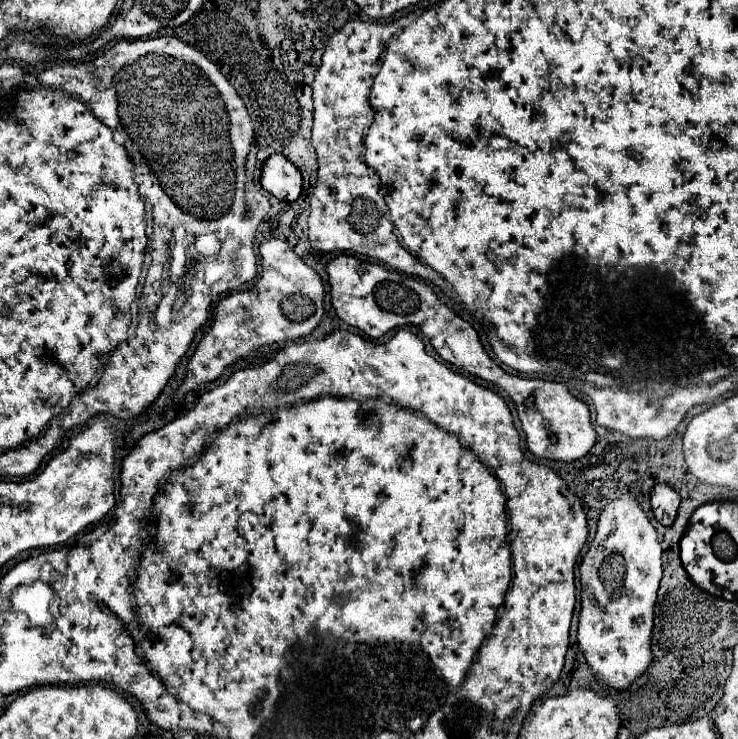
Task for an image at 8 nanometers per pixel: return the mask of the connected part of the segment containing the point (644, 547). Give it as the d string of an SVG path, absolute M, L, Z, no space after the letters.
M624 494L602 510L594 542L590 544L580 564L582 610L580 610L580 624L578 624L578 646L592 674L608 688L626 690L652 662L650 634L652 634L656 592L662 580L660 556L662 556L662 548L660 548L656 530L646 518L646 514L642 512L634 496Z

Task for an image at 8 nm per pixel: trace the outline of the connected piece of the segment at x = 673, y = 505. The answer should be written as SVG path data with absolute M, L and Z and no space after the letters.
M656 484L650 492L650 506L662 526L672 526L680 506L680 494L668 484Z

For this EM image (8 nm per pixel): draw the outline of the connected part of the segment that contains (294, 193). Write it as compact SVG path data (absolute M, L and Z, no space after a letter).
M272 154L260 174L260 184L266 192L284 202L294 202L302 190L300 170L282 154Z

